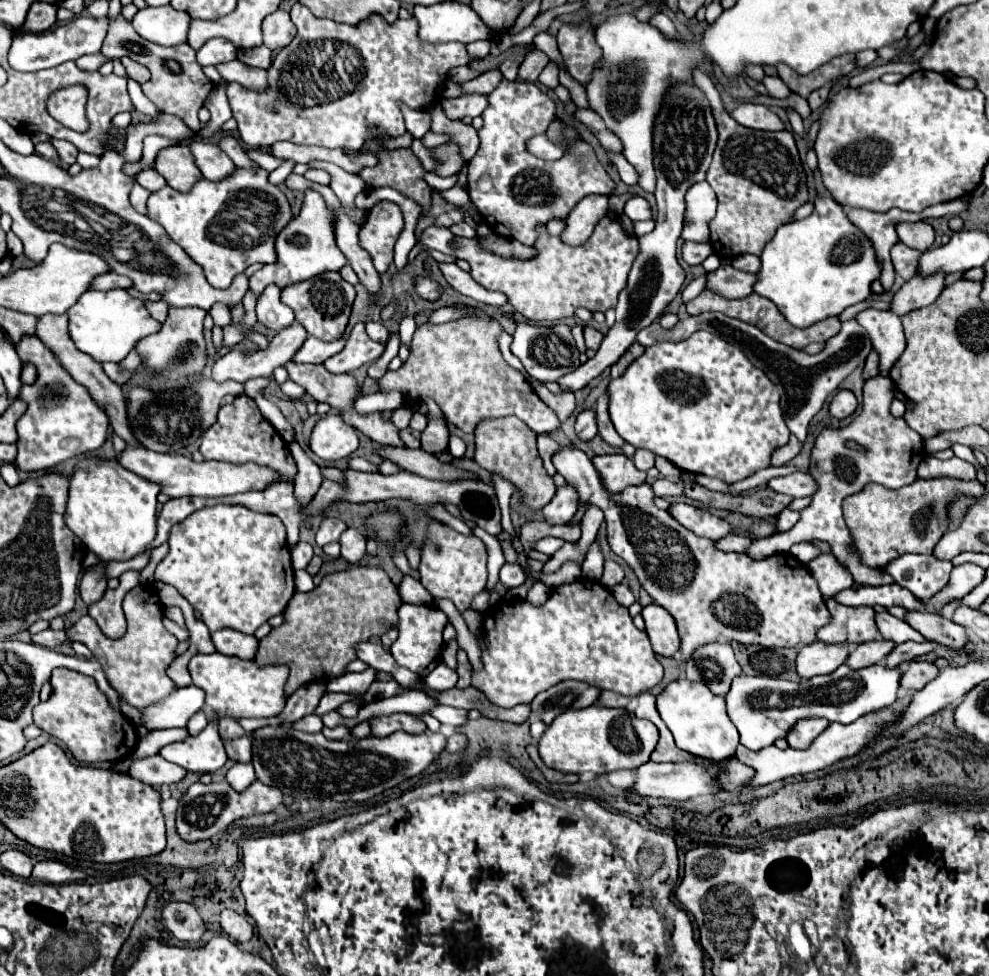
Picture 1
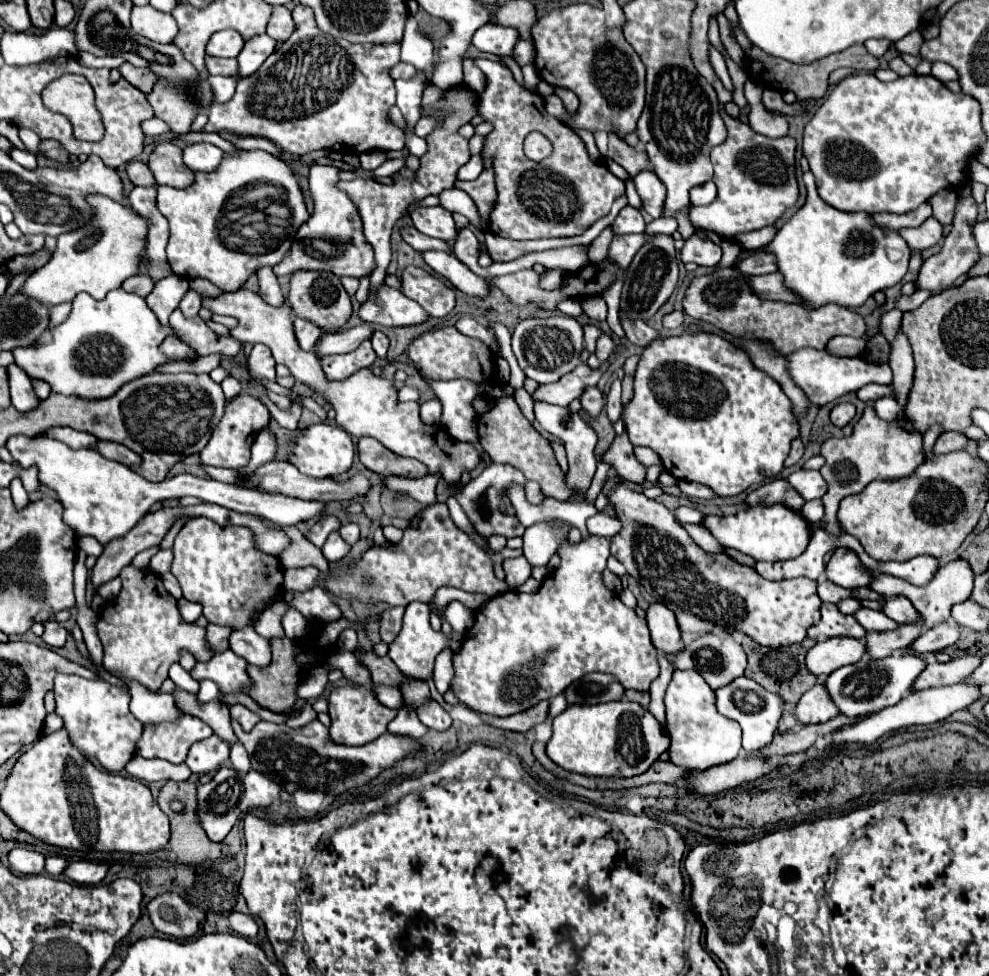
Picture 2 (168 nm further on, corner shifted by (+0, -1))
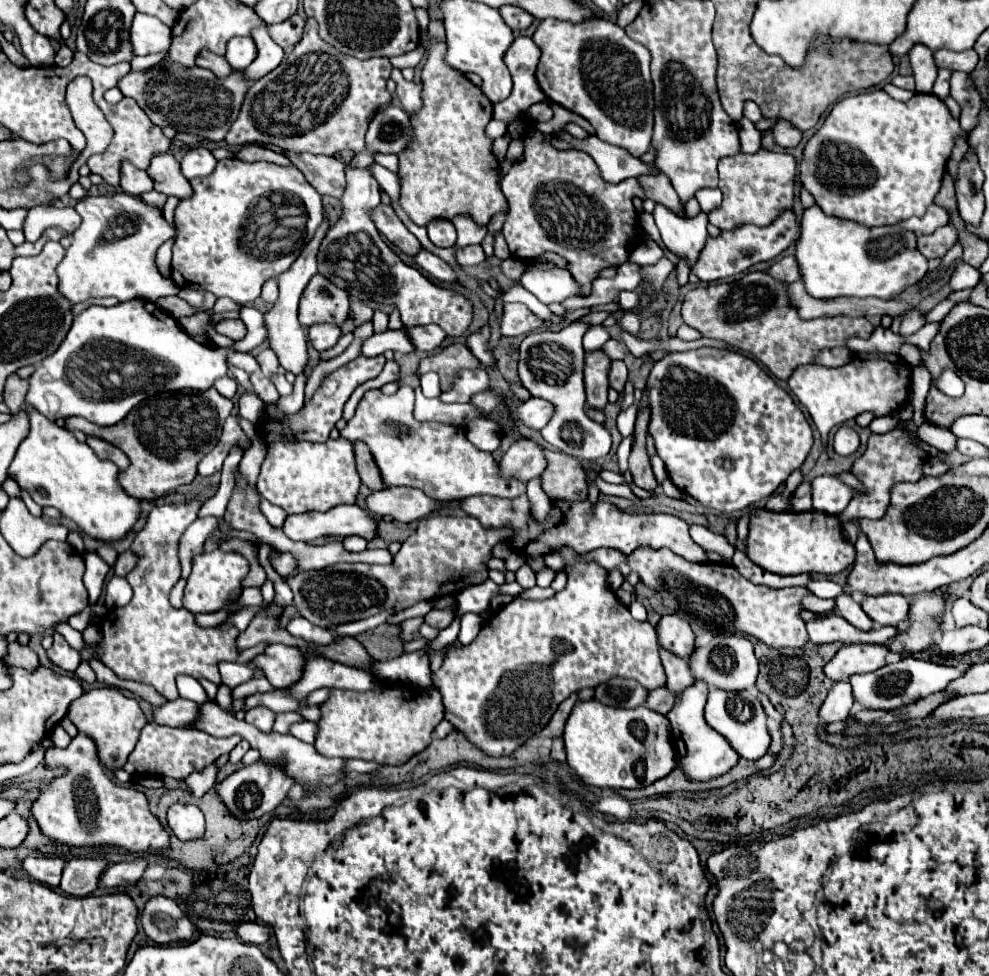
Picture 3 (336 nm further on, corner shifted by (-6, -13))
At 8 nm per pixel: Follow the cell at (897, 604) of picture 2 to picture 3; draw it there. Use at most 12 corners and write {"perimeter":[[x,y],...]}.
{"perimeter":[[896,594],[866,596],[862,610],[880,626],[898,626],[908,600]]}

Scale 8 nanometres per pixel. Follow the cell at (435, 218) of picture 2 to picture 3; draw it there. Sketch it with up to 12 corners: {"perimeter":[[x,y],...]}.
{"perimeter":[[436,218],[428,238],[442,248],[454,246],[456,228],[450,220]]}

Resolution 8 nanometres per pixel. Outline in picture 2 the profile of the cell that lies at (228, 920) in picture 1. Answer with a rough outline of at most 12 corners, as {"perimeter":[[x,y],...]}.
{"perimeter":[[230,914],[236,934],[254,938],[258,924],[248,914]]}

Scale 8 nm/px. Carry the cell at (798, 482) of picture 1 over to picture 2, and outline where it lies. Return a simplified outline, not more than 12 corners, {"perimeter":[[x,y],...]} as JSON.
{"perimeter":[[796,470],[788,482],[804,500],[822,498],[828,484],[818,470]]}

